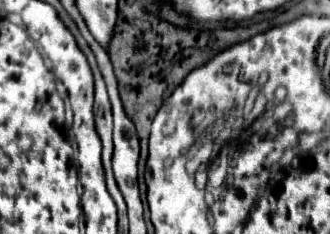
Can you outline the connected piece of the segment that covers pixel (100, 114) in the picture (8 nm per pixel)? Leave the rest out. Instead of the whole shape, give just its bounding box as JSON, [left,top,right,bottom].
[74,32,112,162]

